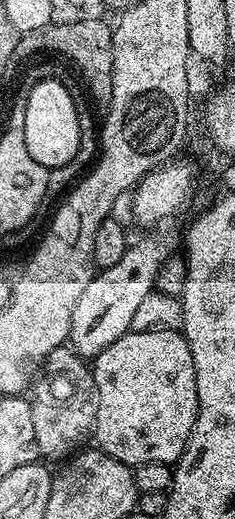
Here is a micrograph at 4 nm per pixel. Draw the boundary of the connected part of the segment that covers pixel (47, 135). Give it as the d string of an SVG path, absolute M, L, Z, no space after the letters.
M60 79L41 80L25 96L25 112L20 113L21 129L27 142L27 154L39 166L56 170L70 167L79 150L79 118L75 118L75 102L61 85Z

